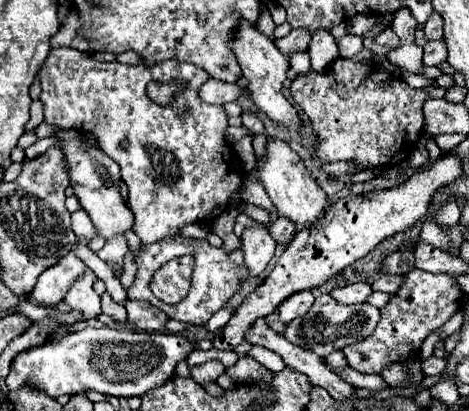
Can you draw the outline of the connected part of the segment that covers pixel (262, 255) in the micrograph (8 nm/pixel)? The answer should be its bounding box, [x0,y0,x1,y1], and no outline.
[242,227,276,277]

